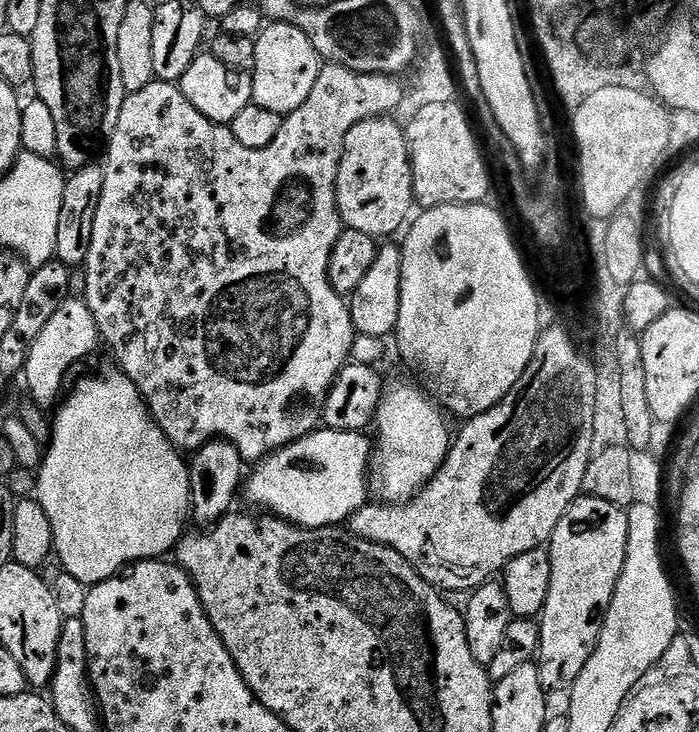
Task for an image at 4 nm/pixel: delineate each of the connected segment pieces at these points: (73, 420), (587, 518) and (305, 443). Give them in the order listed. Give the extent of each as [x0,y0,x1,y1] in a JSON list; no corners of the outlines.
[[34,367,192,586],[535,495,628,693],[246,426,374,528]]

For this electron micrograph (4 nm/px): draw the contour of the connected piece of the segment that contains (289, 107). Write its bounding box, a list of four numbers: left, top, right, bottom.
[252,22,322,117]

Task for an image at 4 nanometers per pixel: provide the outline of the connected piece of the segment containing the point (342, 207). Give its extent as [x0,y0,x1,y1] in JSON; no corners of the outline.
[336,116,414,238]

